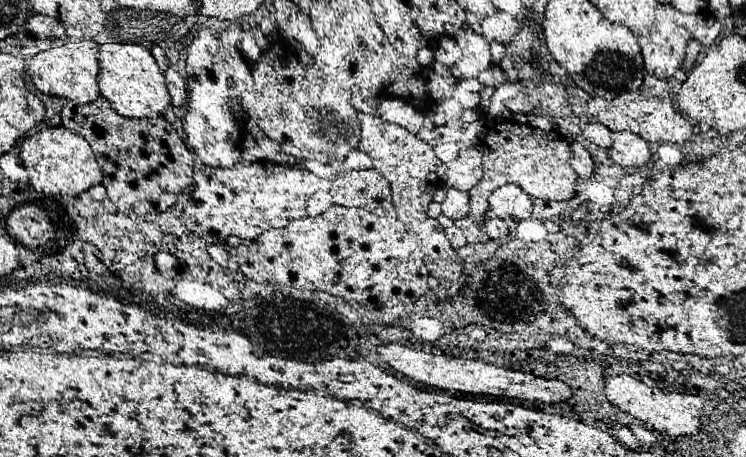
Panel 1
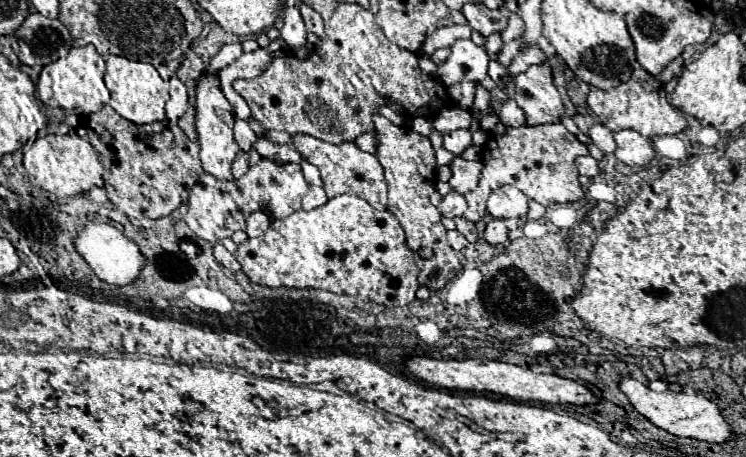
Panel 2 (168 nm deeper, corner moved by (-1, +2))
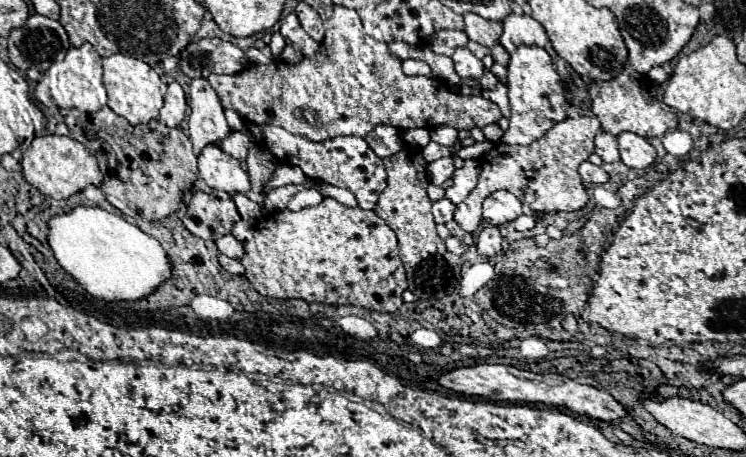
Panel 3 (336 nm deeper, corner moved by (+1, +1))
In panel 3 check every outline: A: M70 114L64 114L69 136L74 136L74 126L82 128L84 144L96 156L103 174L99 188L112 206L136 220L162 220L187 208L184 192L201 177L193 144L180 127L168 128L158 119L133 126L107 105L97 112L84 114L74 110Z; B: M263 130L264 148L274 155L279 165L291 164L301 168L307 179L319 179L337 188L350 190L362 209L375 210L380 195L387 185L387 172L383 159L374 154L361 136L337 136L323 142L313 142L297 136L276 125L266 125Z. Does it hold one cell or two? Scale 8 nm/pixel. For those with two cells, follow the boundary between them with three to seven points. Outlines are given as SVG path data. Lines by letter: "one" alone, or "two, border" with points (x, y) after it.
A: one
B: one

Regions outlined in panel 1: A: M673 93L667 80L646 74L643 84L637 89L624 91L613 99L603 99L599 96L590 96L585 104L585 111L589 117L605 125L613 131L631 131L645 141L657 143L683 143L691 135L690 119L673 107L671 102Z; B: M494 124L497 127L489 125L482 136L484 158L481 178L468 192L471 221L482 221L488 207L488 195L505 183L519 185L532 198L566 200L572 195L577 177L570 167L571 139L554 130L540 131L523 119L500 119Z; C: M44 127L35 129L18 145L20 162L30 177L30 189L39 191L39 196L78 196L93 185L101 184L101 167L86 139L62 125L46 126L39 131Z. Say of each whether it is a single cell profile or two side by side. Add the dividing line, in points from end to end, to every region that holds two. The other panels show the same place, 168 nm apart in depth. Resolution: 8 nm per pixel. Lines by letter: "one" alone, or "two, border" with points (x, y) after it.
A: one
B: one
C: one

